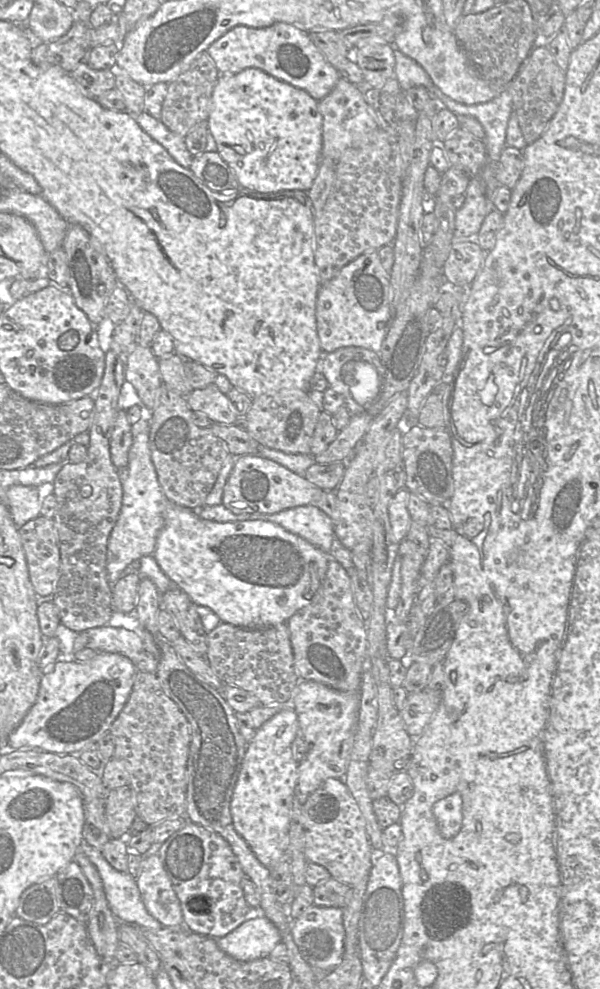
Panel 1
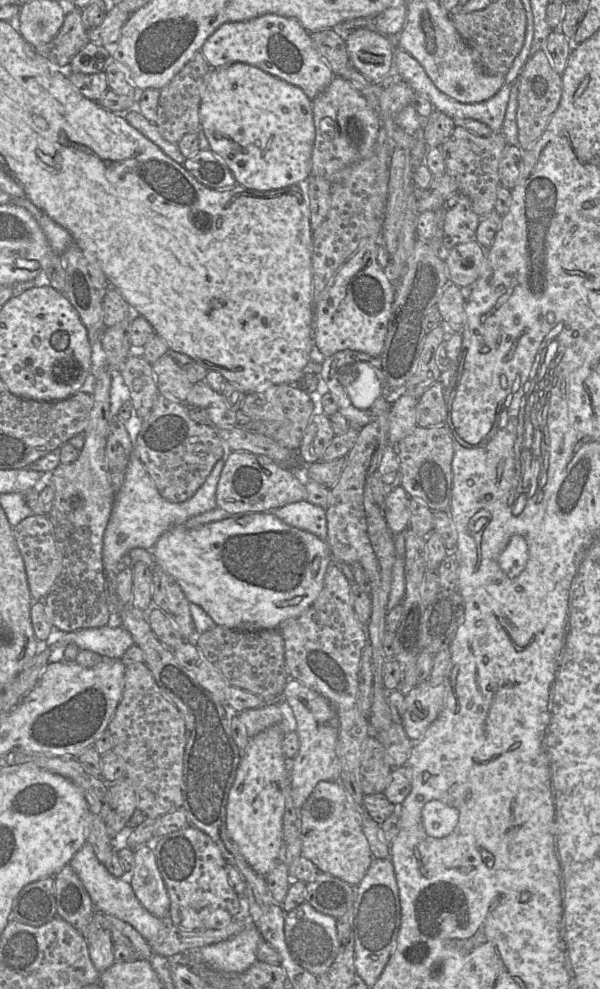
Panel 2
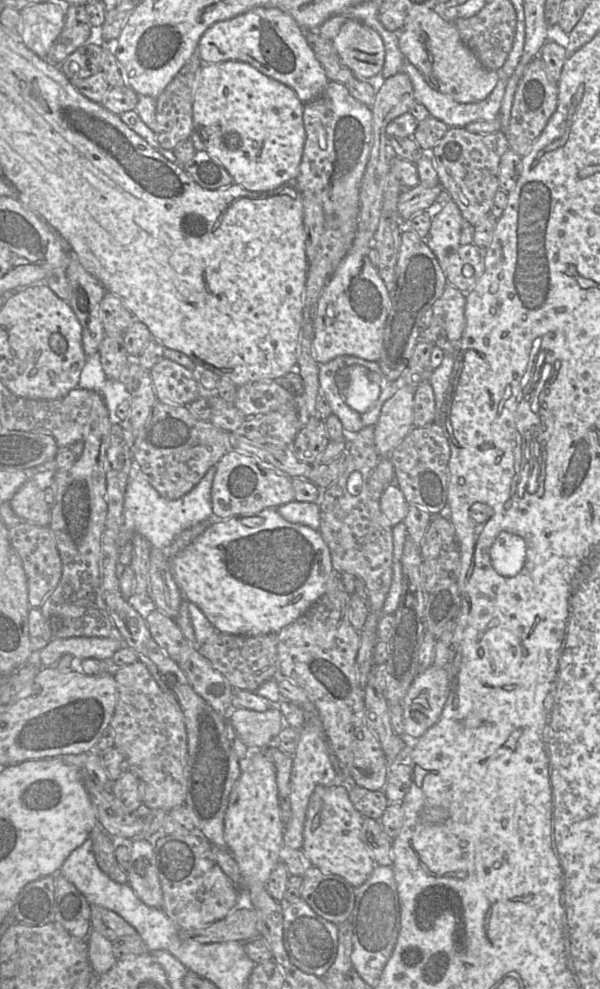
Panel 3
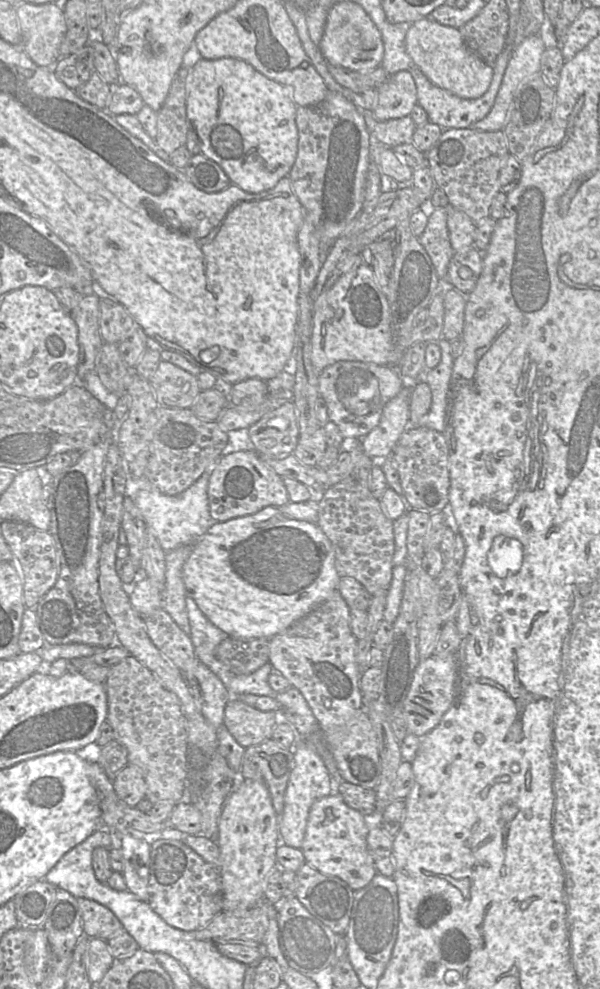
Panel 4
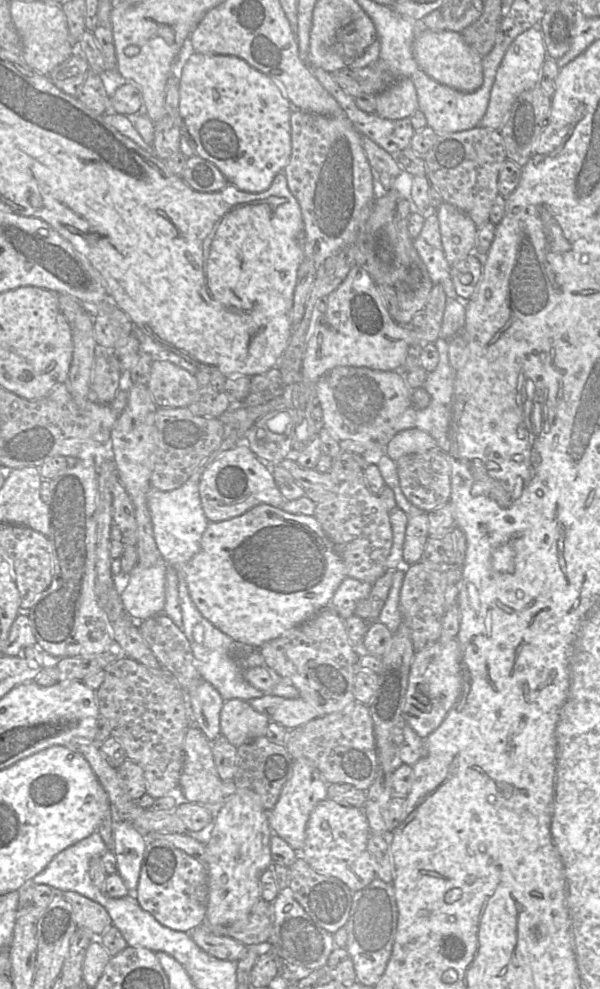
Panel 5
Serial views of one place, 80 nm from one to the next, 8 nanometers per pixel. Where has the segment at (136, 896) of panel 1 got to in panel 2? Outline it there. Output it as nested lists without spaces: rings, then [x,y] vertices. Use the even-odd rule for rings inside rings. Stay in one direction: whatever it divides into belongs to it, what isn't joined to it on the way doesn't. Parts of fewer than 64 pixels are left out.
[[[86,842],[73,856],[69,865],[80,878],[90,895],[95,910],[113,915],[132,925],[145,940],[151,941],[168,925],[168,920],[160,919],[151,914],[137,899],[130,883],[122,878],[116,878],[102,864],[90,843]]]

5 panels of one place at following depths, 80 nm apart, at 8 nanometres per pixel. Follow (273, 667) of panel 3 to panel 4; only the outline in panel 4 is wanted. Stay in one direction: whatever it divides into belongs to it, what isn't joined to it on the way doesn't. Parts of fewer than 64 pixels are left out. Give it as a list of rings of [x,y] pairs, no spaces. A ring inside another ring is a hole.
[[[227,637],[216,648],[216,658],[236,675],[247,675],[269,662],[270,639]]]

